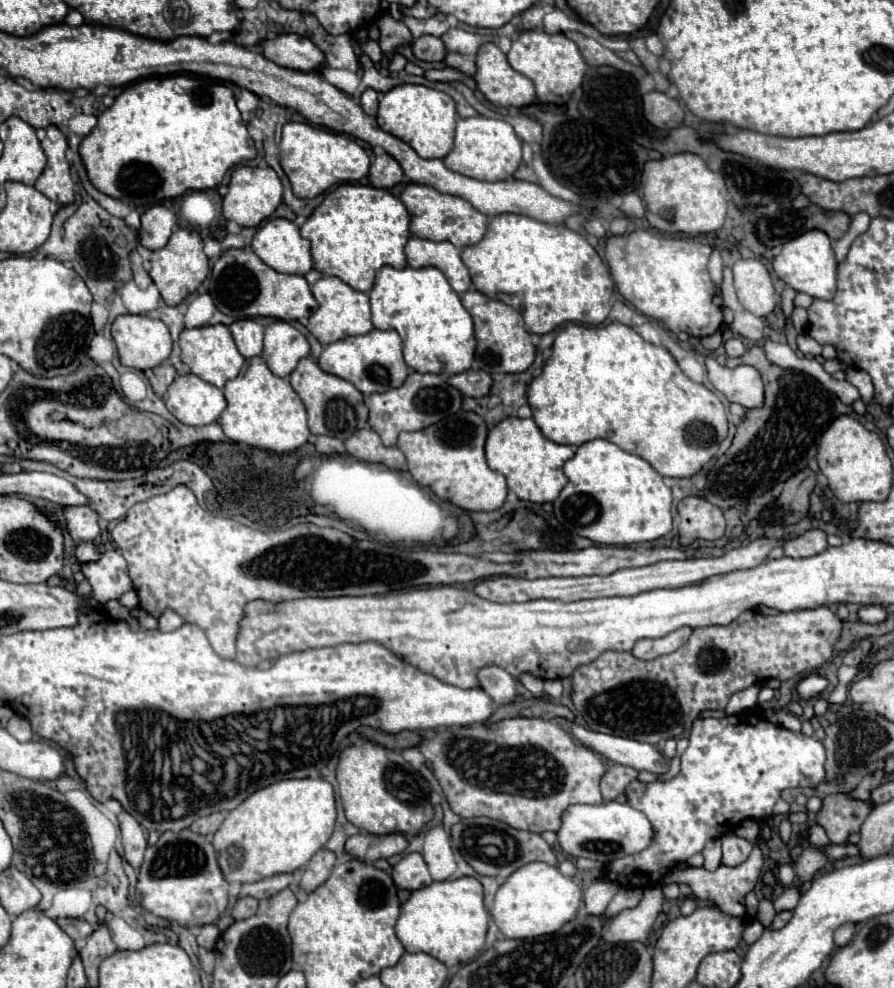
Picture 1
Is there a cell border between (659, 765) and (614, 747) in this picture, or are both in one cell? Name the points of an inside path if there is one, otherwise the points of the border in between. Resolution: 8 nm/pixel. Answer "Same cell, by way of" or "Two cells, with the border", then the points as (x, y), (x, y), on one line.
Same cell, by way of (651, 767), (617, 746)

